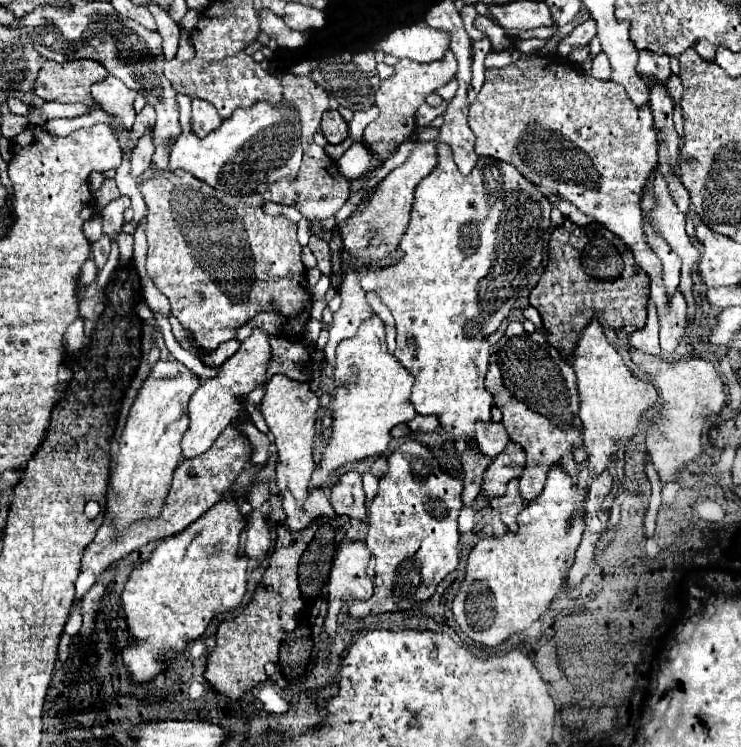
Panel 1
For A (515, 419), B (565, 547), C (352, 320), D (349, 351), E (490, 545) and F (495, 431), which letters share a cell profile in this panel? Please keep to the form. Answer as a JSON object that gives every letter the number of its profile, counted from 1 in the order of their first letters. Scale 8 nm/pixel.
{"A":1,"B":2,"C":3,"D":4,"E":2,"F":5}

